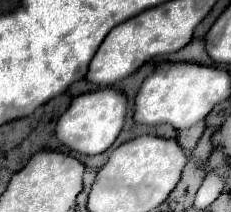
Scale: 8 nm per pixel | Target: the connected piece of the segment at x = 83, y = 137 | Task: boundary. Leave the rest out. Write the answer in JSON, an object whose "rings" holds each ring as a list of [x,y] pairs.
{"rings":[[[97,89],[91,93],[83,93],[73,99],[69,109],[57,121],[57,139],[73,151],[85,155],[97,155],[107,151],[123,129],[127,115],[127,97],[117,89]]]}

